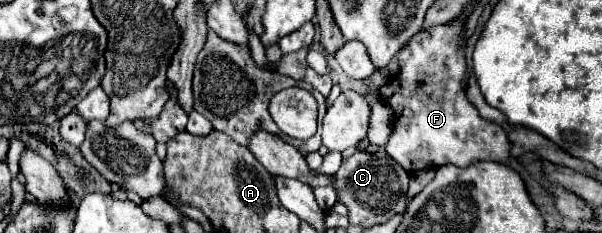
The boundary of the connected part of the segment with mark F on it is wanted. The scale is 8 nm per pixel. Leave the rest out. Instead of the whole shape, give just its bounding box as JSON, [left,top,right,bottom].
[379,19,511,173]

